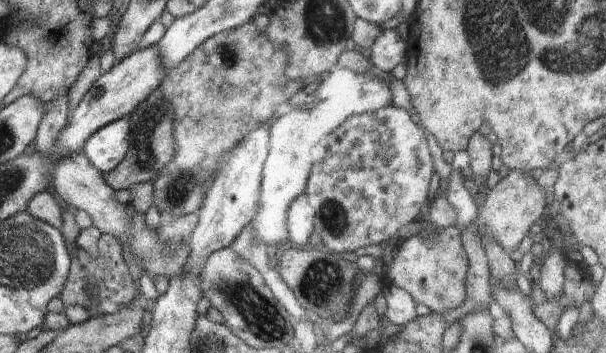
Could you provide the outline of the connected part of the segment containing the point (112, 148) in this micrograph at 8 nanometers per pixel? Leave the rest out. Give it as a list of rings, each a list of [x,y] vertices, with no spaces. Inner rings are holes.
[[[126,117],[105,124],[83,144],[82,153],[101,173],[114,169],[128,149],[129,120]]]

